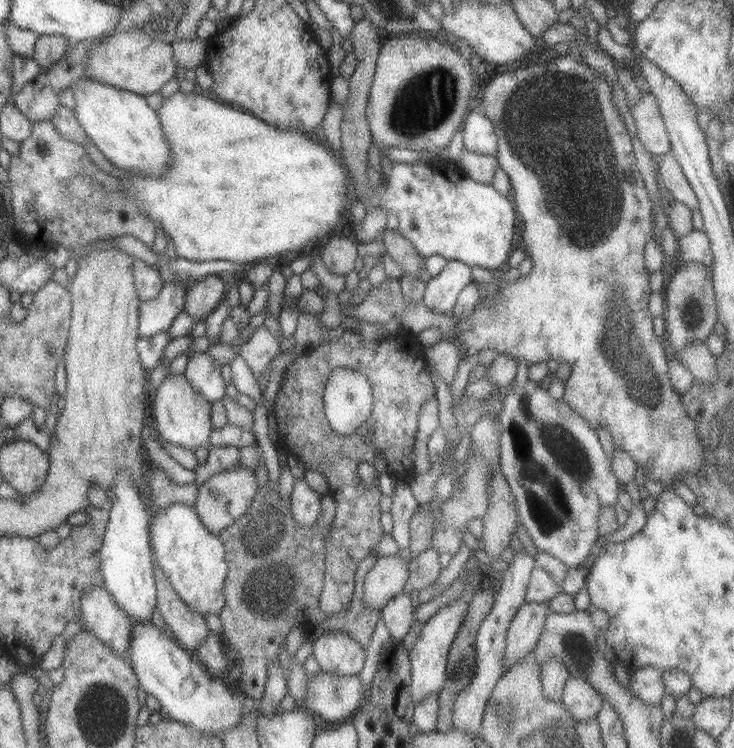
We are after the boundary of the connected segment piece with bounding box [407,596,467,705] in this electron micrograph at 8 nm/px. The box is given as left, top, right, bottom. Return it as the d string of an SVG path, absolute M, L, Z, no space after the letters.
M467 596L457 598L451 604L439 608L423 623L419 636L413 641L408 656L410 672L407 692L414 705L421 702L425 696L437 693L443 686L446 679L446 656L465 613L467 613Z

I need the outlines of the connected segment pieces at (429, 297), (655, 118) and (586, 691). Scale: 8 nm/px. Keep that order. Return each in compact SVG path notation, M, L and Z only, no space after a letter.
M447 261L437 276L424 285L422 300L431 312L450 314L459 292L472 282L470 267L456 261Z
M640 93L628 110L637 130L637 140L647 152L660 155L670 150L663 120L652 95Z
M569 676L565 680L560 701L567 714L576 722L595 718L603 702L599 692L579 676Z

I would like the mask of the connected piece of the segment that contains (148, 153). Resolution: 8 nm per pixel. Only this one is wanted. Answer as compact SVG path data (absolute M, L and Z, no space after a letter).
M80 77L73 86L73 101L75 119L87 140L113 166L157 178L169 168L171 157L167 139L163 137L157 113L145 103L144 97Z

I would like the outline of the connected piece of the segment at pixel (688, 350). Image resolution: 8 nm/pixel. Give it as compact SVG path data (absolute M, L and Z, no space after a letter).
M704 343L687 344L675 353L674 358L683 364L695 381L713 384L717 380L715 357L709 353Z

